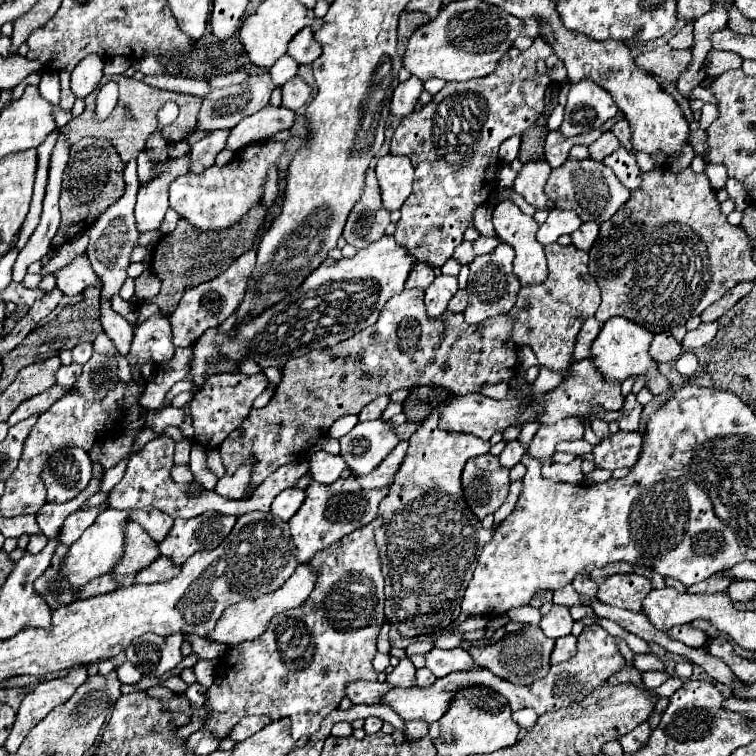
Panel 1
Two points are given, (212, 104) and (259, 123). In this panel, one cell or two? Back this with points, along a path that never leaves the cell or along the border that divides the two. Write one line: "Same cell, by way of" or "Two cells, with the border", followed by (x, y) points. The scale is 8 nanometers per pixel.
Two cells, with the border (230, 130), (239, 121), (242, 121), (249, 115), (254, 115), (269, 104)

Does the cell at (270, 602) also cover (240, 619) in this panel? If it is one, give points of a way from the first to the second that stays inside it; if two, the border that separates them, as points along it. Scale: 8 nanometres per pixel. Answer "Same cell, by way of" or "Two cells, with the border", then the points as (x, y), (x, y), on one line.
Same cell, by way of (255, 611)

